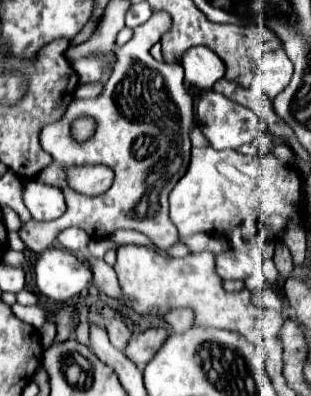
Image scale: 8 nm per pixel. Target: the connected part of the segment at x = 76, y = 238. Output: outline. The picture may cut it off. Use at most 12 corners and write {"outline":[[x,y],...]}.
{"outline":[[67,228],[57,242],[69,252],[81,252],[91,238],[81,228]]}

